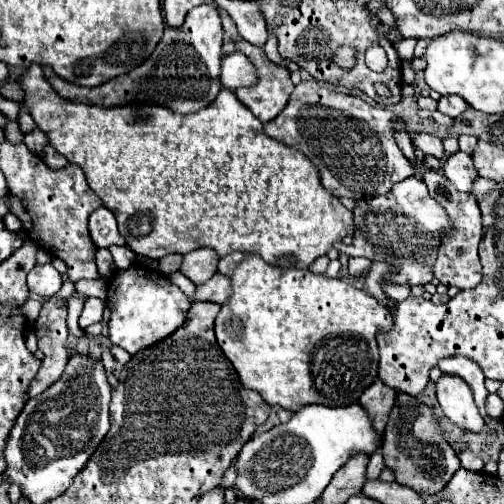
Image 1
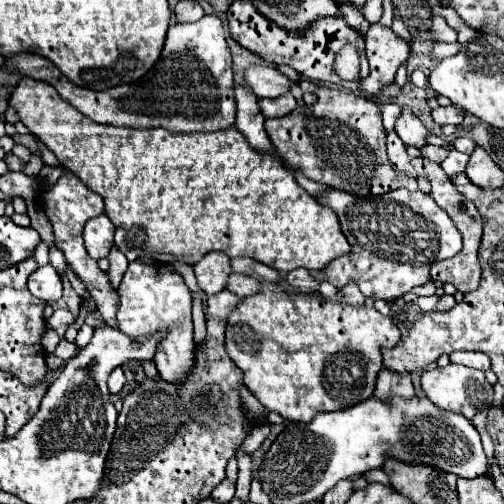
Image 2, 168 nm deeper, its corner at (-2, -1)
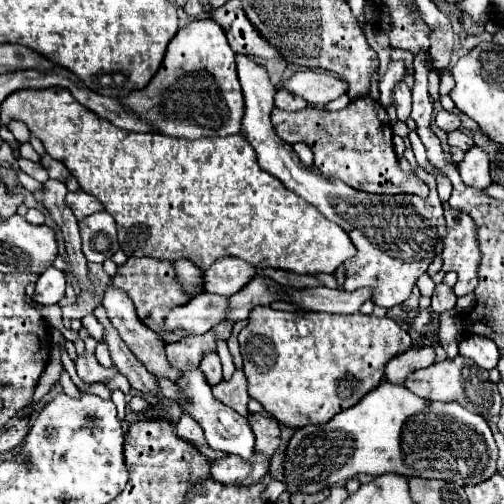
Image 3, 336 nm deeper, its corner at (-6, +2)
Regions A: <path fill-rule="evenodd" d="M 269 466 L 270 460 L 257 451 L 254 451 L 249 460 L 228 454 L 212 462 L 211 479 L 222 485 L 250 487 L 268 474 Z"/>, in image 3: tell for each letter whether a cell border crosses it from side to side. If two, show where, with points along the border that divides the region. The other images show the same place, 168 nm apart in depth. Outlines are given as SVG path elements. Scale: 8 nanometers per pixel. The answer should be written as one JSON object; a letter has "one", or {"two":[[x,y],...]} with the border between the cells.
{"A":"one"}

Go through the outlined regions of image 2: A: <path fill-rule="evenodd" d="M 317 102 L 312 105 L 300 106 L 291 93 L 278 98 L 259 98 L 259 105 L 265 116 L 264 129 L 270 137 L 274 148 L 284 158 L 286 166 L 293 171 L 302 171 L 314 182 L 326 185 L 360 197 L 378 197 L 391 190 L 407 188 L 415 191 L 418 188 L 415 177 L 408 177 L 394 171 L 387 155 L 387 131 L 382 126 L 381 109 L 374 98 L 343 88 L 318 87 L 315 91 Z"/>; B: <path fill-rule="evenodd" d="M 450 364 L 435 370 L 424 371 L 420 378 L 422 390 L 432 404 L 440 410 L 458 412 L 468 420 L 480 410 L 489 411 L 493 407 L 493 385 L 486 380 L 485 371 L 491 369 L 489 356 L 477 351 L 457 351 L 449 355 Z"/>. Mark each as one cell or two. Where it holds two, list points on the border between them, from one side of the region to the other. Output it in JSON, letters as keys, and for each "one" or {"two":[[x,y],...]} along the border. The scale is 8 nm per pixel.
{"A":{"two":[[298,105],[286,115],[265,118]]},"B":{"two":[[451,362],[461,363],[484,371]]}}

